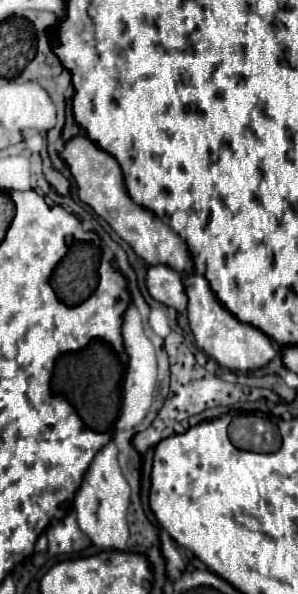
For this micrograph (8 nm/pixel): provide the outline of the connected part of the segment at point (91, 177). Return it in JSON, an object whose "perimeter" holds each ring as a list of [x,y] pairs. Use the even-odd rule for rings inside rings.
{"perimeter":[[[76,135],[70,141],[66,141],[64,149],[58,151],[60,159],[68,165],[76,185],[78,185],[78,197],[82,203],[90,205],[98,217],[102,217],[132,249],[138,257],[142,257],[148,265],[168,265],[178,273],[192,273],[192,257],[188,253],[188,247],[184,239],[180,239],[178,233],[170,229],[160,217],[150,213],[148,209],[142,209],[136,205],[124,187],[120,165],[114,157],[100,151],[86,135]]]}

